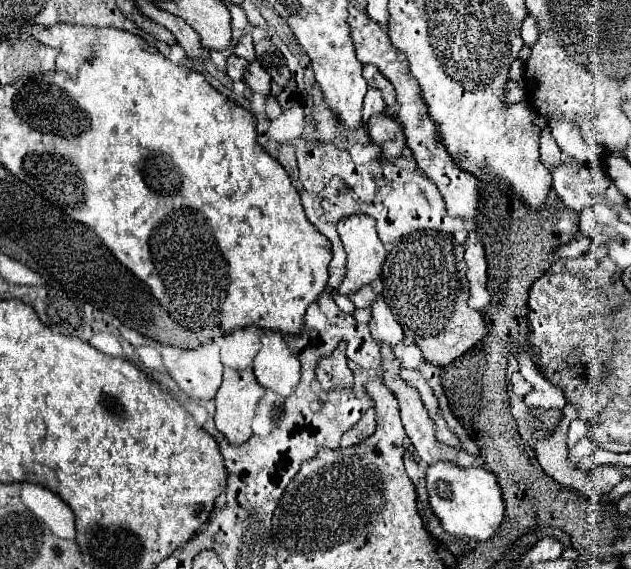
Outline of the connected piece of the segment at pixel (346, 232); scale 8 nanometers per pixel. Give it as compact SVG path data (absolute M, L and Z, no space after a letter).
M352 216L352 218L342 218L338 222L338 234L342 238L344 250L348 254L348 262L346 262L346 278L338 288L338 294L350 296L354 292L358 292L358 288L370 284L372 280L376 280L382 272L382 264L386 260L386 248L382 244L382 240L378 238L376 232L376 222L370 216Z

